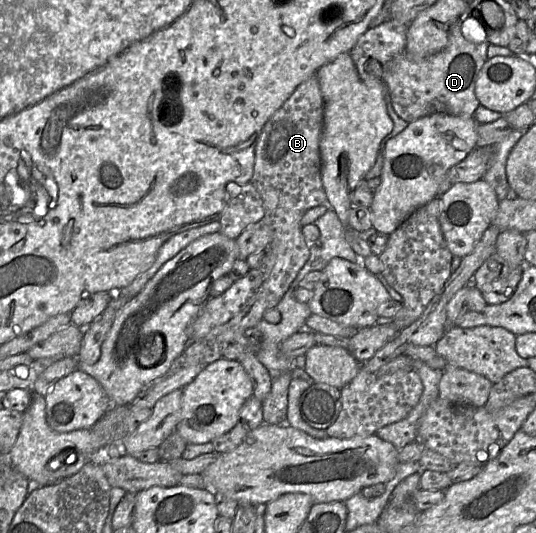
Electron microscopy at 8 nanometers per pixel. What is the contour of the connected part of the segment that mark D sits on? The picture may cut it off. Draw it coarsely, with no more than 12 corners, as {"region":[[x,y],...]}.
{"region":[[460,18],[440,52],[403,52],[382,81],[408,123],[436,113],[474,117],[488,60],[483,27]]}

